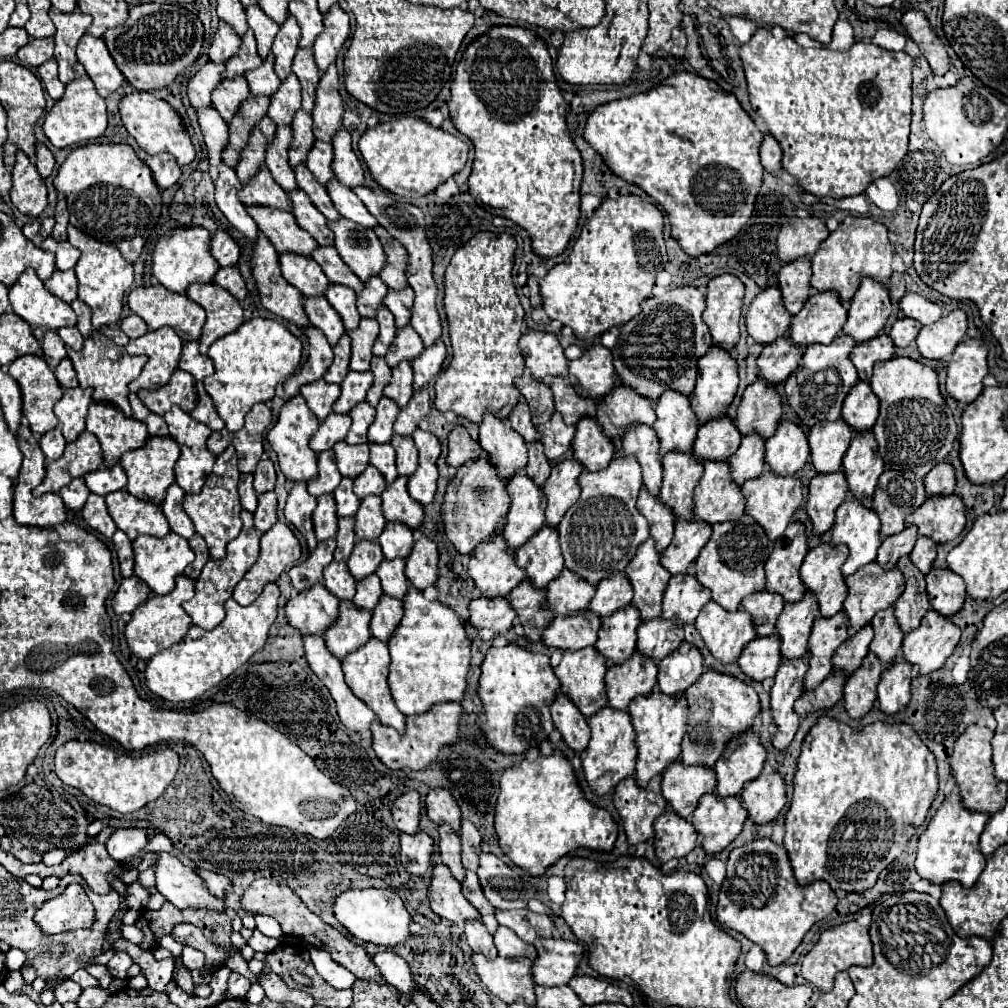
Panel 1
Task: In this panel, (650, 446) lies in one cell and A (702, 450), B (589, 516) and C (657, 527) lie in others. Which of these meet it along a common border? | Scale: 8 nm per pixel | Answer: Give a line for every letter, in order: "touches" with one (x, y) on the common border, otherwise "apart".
A: apart
B: touches (638, 464)
C: touches (650, 492)

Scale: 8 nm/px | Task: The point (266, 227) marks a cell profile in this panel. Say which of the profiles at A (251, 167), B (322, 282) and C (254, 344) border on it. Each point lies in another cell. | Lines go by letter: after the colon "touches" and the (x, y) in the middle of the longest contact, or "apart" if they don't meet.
A: apart
B: touches (296, 254)
C: apart

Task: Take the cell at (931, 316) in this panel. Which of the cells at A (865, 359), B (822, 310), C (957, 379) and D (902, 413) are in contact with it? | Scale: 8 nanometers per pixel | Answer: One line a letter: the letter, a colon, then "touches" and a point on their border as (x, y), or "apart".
A: apart
B: apart
C: apart
D: apart

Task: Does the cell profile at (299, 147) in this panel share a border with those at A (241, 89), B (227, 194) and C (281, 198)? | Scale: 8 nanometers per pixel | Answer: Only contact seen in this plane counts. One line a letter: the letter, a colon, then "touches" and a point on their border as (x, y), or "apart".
A: apart
B: apart
C: apart

